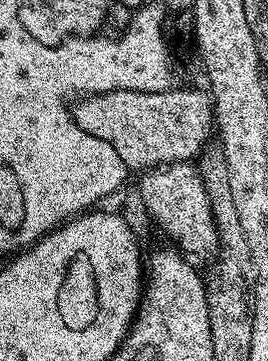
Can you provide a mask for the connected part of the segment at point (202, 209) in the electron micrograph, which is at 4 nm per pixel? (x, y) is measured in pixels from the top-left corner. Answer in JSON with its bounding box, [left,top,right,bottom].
[139,162,220,256]

